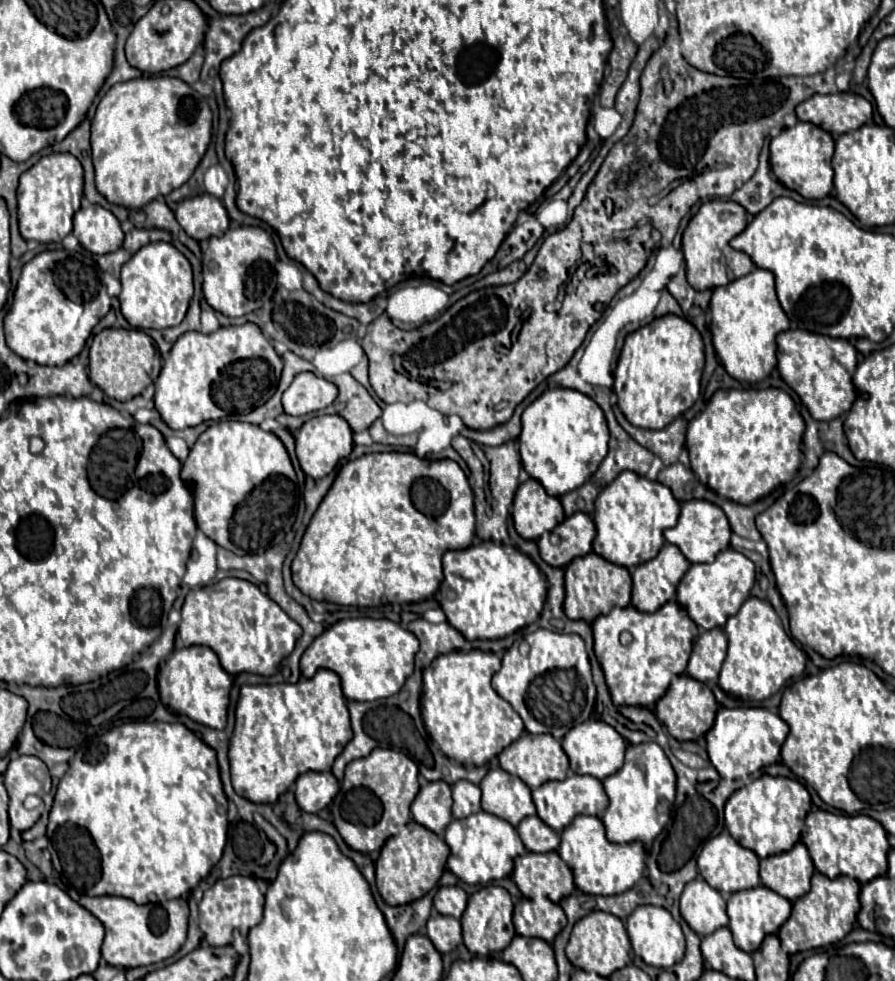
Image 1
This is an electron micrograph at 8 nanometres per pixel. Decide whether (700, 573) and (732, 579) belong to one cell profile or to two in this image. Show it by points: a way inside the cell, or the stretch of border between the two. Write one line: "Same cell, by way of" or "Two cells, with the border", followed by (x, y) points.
Same cell, by way of (708, 582), (733, 576)

